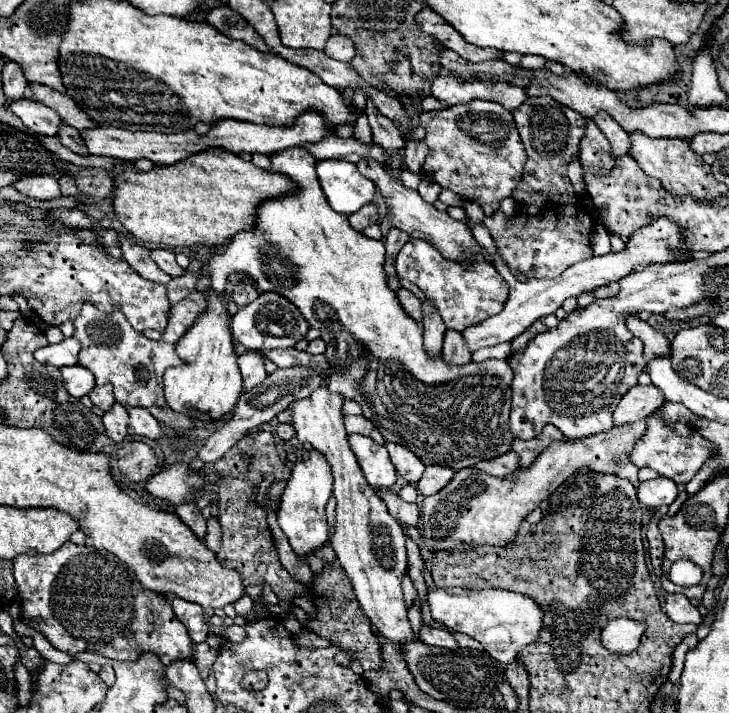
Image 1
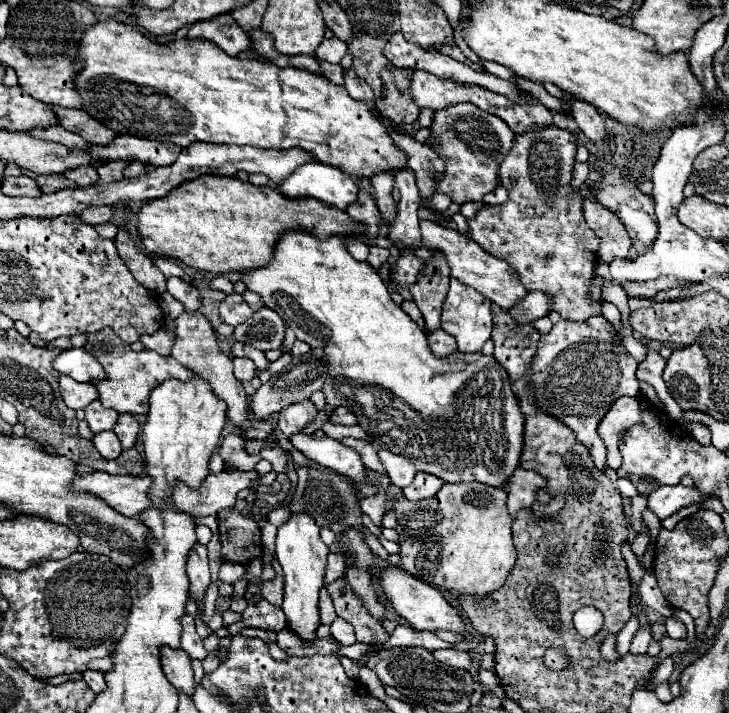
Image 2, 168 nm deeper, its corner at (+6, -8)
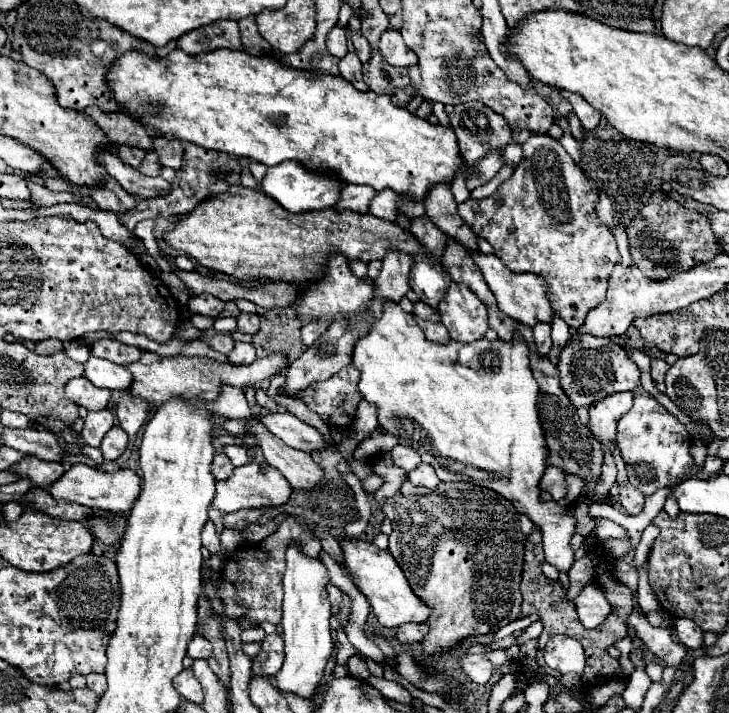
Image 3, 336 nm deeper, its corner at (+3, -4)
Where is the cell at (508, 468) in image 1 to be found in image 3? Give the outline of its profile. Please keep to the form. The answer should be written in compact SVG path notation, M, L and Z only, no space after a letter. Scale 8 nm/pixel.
M549 466L549 468L545 470L543 478L541 478L541 488L547 490L547 492L553 496L553 500L561 500L561 498L565 498L565 494L567 494L565 476L567 476L567 474L561 472L561 468Z

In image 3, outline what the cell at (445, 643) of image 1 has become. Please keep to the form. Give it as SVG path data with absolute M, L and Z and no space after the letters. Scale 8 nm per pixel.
M467 654L461 658L461 666L467 676L477 684L487 684L495 672L495 666L483 654Z

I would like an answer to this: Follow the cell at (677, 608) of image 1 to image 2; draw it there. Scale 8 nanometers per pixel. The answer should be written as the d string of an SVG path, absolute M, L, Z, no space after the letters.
M670 616L670 618L666 618L666 634L670 636L670 638L686 638L686 626L684 626L684 622L682 620L678 620L676 616Z

